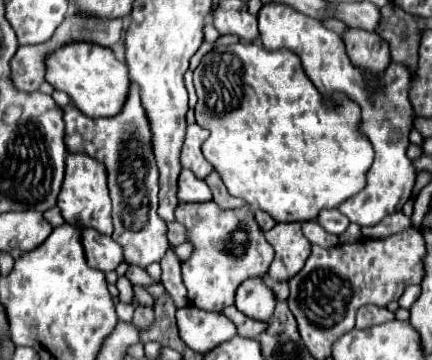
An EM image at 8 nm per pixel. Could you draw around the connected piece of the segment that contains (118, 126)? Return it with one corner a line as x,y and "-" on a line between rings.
131,82
123,110
111,118
89,118
73,104
69,104
61,110
63,110
63,122
65,122
65,146
67,146
67,150
73,154
89,154
91,158
99,160
105,166
107,186
109,186
109,194
113,200
113,226
115,226
113,238
123,248
125,262
129,266
139,266
139,268
147,268
151,262
159,262
163,258
165,250
169,248
169,242
165,236
167,226
157,214
159,168
155,162
155,154
151,150
151,126
147,122
147,114
143,114
143,106
139,102
139,90
135,90
135,82

